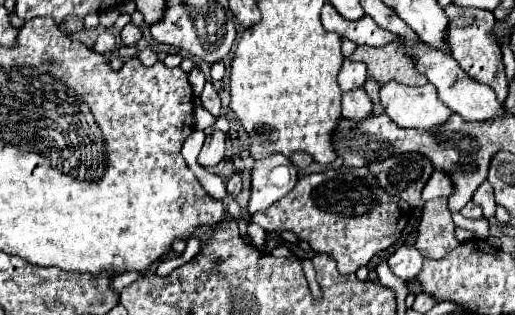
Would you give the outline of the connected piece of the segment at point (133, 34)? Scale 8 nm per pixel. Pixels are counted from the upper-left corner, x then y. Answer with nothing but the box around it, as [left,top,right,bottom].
[120,21,142,45]

